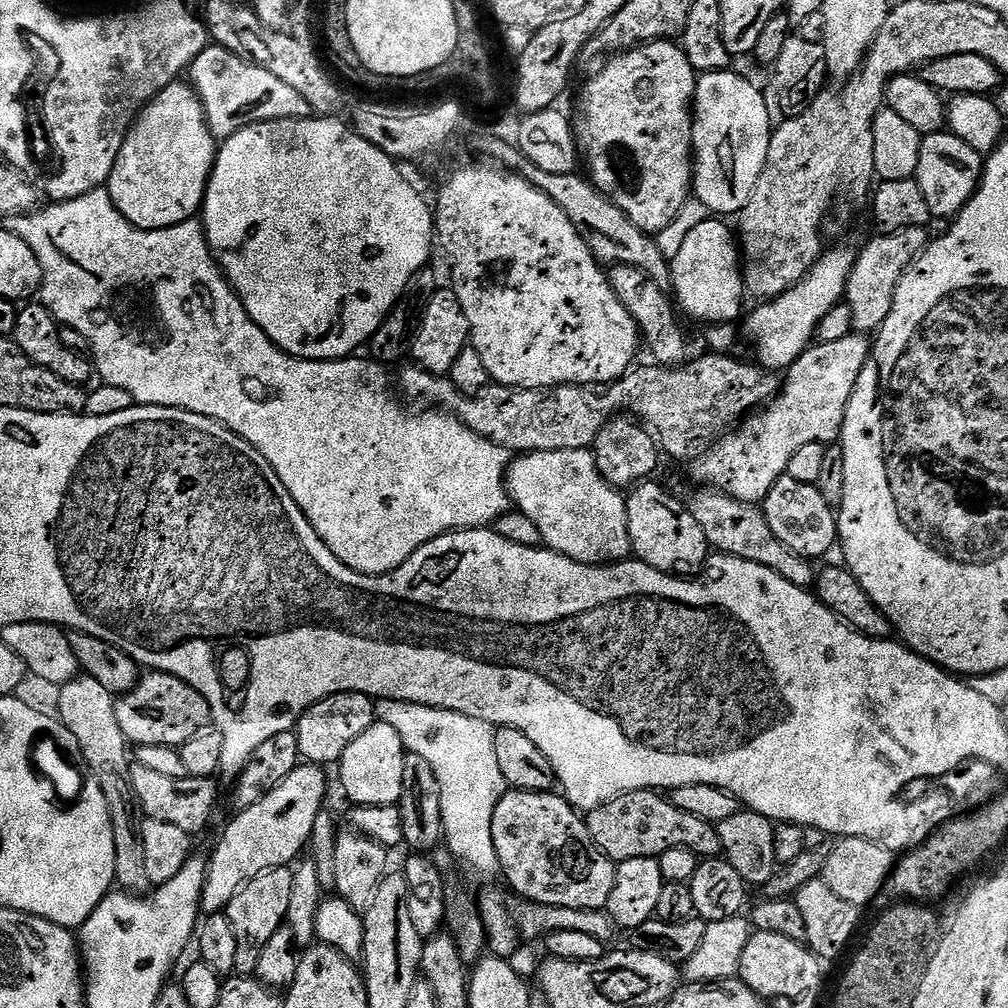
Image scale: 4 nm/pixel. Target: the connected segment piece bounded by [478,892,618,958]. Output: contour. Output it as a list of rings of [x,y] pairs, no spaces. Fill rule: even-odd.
[[[488,892],[484,897],[479,897],[478,907],[481,922],[484,924],[484,932],[487,936],[487,947],[491,955],[501,958],[512,958],[516,947],[520,944],[520,932],[524,936],[547,937],[549,932],[558,930],[578,930],[578,934],[590,934],[590,938],[598,938],[605,942],[611,942],[618,935],[618,929],[612,922],[611,916],[604,910],[582,910],[581,908],[559,908],[549,904],[525,903],[524,917],[520,924],[508,905],[508,900],[500,892]]]

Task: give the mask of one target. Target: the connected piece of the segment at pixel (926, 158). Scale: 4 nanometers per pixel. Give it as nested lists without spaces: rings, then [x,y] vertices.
[[[947,130],[929,132],[921,139],[914,178],[918,186],[922,186],[926,206],[930,206],[932,215],[937,221],[951,221],[972,201],[972,195],[980,186],[984,166],[985,161],[981,153],[976,152],[974,146],[966,146],[966,142],[962,142],[962,138],[958,138],[953,132]]]

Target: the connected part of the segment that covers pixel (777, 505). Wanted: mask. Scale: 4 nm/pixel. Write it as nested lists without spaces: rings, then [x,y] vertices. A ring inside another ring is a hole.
[[[788,475],[774,482],[768,497],[762,501],[762,511],[774,538],[782,542],[794,553],[805,560],[819,561],[819,556],[824,556],[838,544],[838,516],[833,505],[822,498],[815,484],[798,482]]]

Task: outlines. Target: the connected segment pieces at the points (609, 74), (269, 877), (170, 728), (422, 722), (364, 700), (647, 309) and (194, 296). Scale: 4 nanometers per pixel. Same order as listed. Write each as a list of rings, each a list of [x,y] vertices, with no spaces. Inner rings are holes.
[[[671,39],[652,40],[637,48],[613,55],[608,65],[584,88],[580,121],[574,124],[576,146],[592,185],[605,196],[638,230],[655,234],[666,230],[678,210],[694,192],[692,125],[698,73],[690,66],[683,47]]]
[[[288,866],[271,868],[270,871],[256,876],[249,884],[245,884],[243,890],[229,902],[226,914],[230,918],[230,926],[234,926],[234,938],[238,938],[235,975],[253,975],[262,946],[266,946],[266,942],[274,938],[279,928],[285,927],[290,906],[292,874],[293,869]]]
[[[149,671],[141,675],[132,692],[125,692],[116,702],[118,726],[132,746],[166,746],[180,749],[190,738],[213,723],[210,702],[182,678],[169,672]]]
[[[389,700],[386,708],[386,723],[398,730],[405,749],[426,758],[433,767],[434,777],[441,786],[442,840],[446,848],[465,869],[468,867],[480,876],[499,877],[500,859],[494,850],[492,823],[494,810],[509,786],[502,778],[494,750],[496,728],[482,718],[470,718],[470,714],[414,702]]]
[[[339,692],[322,698],[300,715],[294,729],[301,757],[310,764],[335,765],[342,758],[342,754],[346,754],[346,746],[350,746],[350,742],[366,734],[366,730],[370,730],[370,726],[377,723],[376,707],[378,704],[373,697],[357,692]]]
[[[617,264],[607,273],[608,283],[612,285],[614,294],[622,306],[636,319],[636,326],[640,329],[640,335],[646,348],[652,351],[651,358],[657,365],[679,366],[689,359],[688,340],[676,321],[678,308],[673,297],[650,274],[638,270],[634,266]]]
[[[107,187],[96,188],[74,200],[56,202],[48,207],[52,208],[41,207],[27,216],[17,216],[11,221],[10,230],[15,236],[22,238],[22,242],[26,242],[30,250],[34,250],[38,266],[42,266],[44,282],[38,296],[39,299],[44,299],[43,307],[52,313],[61,326],[65,329],[73,328],[92,347],[91,355],[94,357],[94,368],[99,379],[101,376],[110,387],[133,396],[136,404],[181,408],[187,412],[202,414],[206,418],[217,420],[233,434],[250,442],[250,446],[254,446],[260,451],[262,458],[270,462],[278,478],[282,478],[286,490],[290,490],[294,502],[298,502],[304,517],[310,522],[310,526],[314,526],[318,538],[322,538],[322,542],[326,542],[330,551],[343,564],[350,566],[350,570],[361,572],[364,576],[384,576],[387,572],[402,567],[426,542],[445,536],[447,532],[495,525],[496,520],[510,510],[510,497],[506,487],[510,453],[506,449],[482,438],[461,420],[443,410],[424,410],[419,414],[412,414],[416,416],[407,416],[400,409],[401,401],[396,401],[388,389],[388,380],[384,377],[385,369],[371,359],[300,360],[297,356],[282,351],[254,323],[236,297],[236,291],[229,286],[228,279],[212,254],[208,236],[204,233],[203,223],[199,219],[187,220],[173,228],[144,232],[135,228],[120,213],[118,206],[114,206]]]

